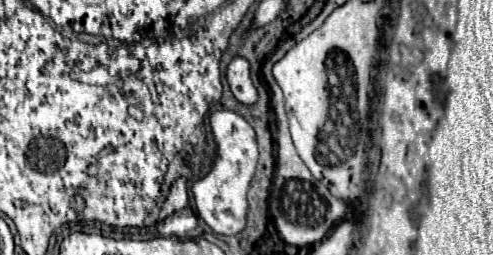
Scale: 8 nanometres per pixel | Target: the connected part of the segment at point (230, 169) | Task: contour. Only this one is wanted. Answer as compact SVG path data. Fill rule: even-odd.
M217 110L209 116L209 124L215 138L215 160L201 180L193 184L193 196L199 216L215 230L217 234L233 236L243 230L247 216L247 190L249 182L257 170L257 140L251 124L231 110Z

